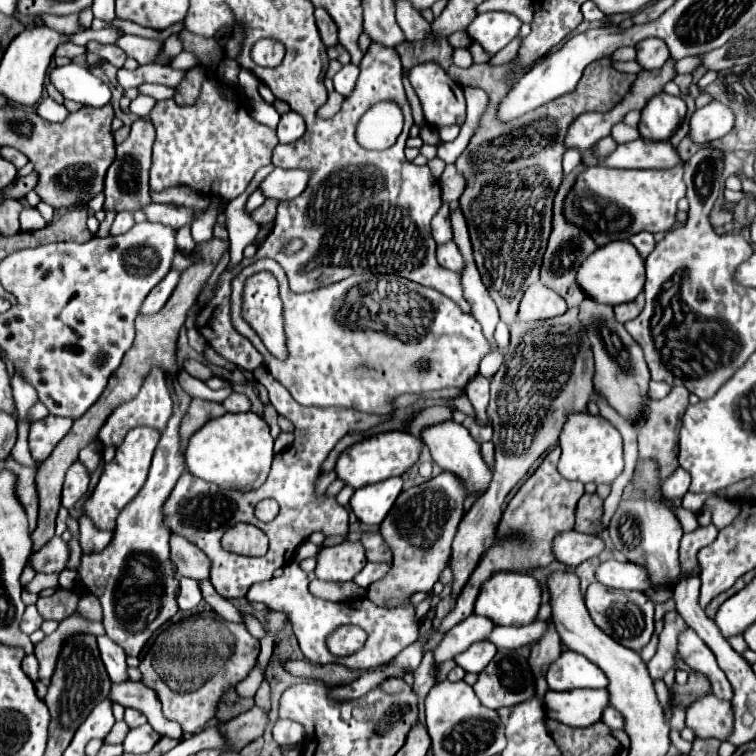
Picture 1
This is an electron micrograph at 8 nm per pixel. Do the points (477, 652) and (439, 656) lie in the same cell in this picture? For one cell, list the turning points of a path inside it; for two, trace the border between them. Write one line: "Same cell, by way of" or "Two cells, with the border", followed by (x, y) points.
Two cells, with the border (454, 660), (456, 655), (465, 651), (472, 643), (488, 640)

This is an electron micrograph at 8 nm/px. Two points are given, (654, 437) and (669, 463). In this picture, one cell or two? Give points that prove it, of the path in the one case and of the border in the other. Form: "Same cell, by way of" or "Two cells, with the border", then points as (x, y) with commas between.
Same cell, by way of (663, 450)

